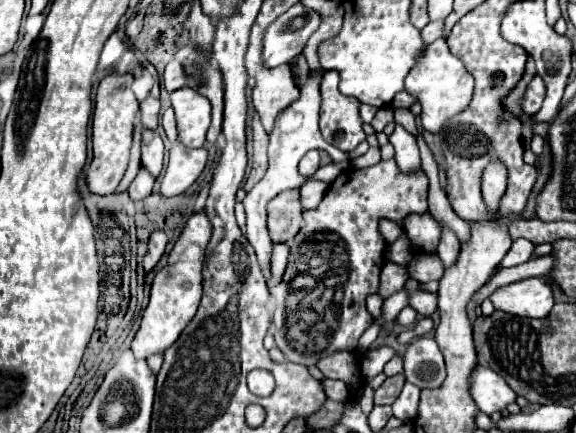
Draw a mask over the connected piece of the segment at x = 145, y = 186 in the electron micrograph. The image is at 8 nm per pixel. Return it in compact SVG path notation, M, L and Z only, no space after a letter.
M141 168L139 170L139 174L137 174L137 178L131 182L131 186L129 186L129 198L133 200L133 202L141 202L141 200L145 200L147 196L151 196L151 190L153 190L153 176L145 170L145 168Z

